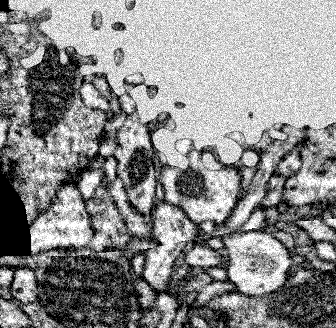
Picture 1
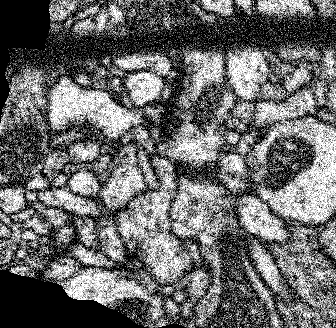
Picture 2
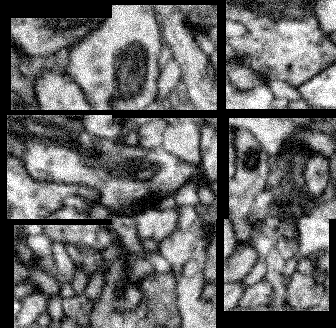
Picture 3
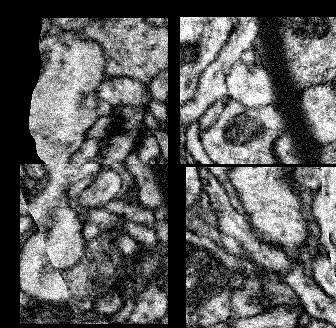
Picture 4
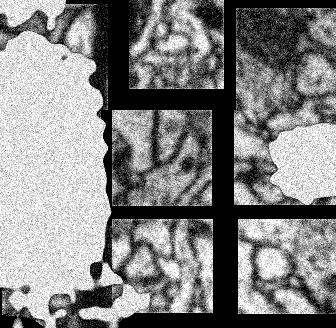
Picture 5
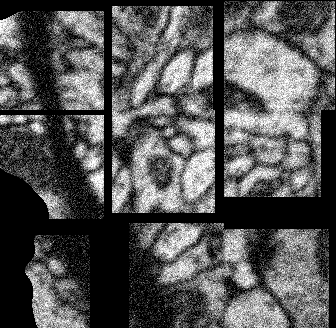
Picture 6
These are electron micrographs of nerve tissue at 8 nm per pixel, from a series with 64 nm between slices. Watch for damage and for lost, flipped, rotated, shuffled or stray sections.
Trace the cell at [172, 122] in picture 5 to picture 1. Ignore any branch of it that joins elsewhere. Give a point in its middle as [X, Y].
[174, 230]

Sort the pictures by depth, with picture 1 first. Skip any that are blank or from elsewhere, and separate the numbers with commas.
1, 4, 6, 2, 3, 5

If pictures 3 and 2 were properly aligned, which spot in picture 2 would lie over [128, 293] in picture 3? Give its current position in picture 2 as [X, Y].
[76, 85]

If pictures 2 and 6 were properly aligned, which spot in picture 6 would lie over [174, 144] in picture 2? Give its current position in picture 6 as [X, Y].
[120, 139]

